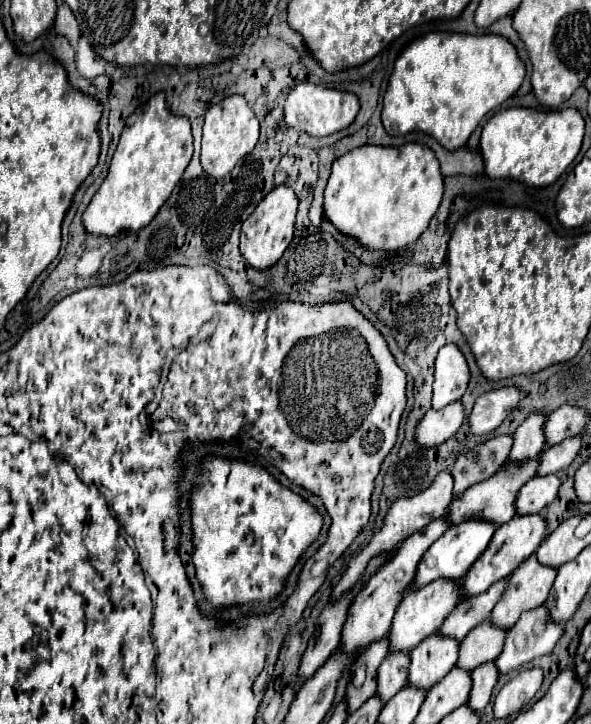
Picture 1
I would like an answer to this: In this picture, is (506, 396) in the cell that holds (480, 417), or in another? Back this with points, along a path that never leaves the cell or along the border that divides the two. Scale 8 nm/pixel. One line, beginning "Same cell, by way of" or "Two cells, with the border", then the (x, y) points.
Same cell, by way of (494, 408)

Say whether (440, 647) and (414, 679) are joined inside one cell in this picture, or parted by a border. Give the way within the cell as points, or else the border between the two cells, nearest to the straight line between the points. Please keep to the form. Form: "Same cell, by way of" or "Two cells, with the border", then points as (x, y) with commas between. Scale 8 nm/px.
Same cell, by way of (422, 673)

